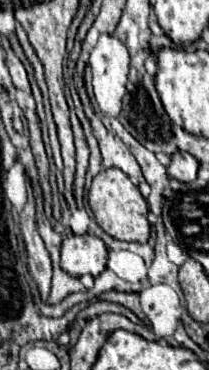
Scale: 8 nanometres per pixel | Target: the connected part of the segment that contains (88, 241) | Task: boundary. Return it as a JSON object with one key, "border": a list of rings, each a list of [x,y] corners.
{"border":[[[71,235],[63,241],[63,247],[61,247],[61,269],[73,277],[81,277],[85,273],[97,277],[99,273],[103,273],[107,265],[107,247],[105,243],[95,237],[95,235]]]}

